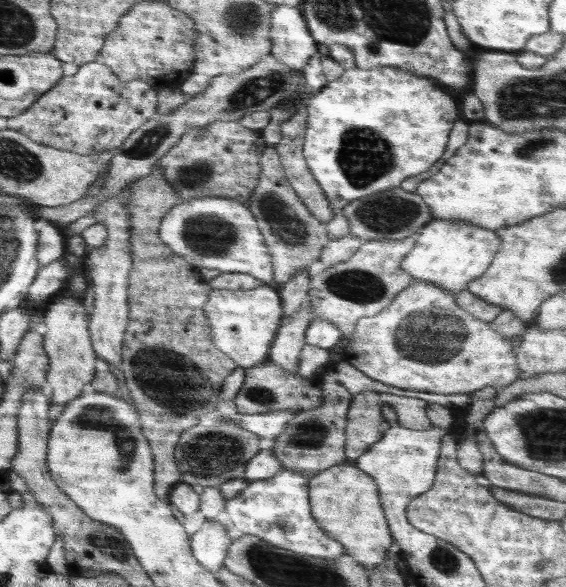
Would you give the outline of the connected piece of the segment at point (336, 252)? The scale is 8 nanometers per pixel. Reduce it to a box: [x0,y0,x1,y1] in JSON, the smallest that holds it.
[308,233,364,275]

